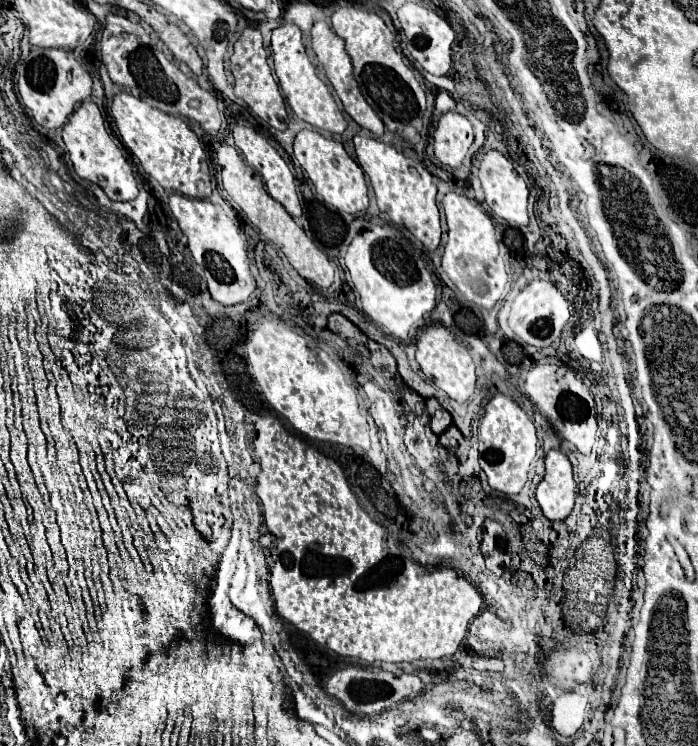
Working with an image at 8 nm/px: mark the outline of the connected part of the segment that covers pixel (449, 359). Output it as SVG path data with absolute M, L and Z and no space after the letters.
M428 326L424 328L416 338L416 360L426 374L426 378L432 378L432 382L444 390L452 400L466 402L474 394L476 388L476 372L474 372L474 360L466 346L458 344L454 334L446 330L444 326Z

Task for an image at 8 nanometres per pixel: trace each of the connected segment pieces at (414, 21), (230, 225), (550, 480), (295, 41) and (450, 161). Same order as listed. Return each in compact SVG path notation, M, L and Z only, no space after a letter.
M406 2L400 10L398 10L398 18L402 22L402 30L406 34L406 42L404 42L404 54L410 60L416 60L426 72L434 74L434 76L444 76L448 74L450 66L452 66L452 42L456 38L454 30L450 28L450 24L440 18L434 10Z
M182 194L170 196L170 210L182 234L188 238L188 248L194 260L198 262L198 266L204 268L204 276L212 298L222 306L234 306L246 302L250 294L256 290L256 280L250 272L248 246L240 222L228 218L220 208L216 208L208 200L188 198Z
M560 450L546 454L546 474L536 490L536 500L548 520L566 520L574 508L576 482L572 478L572 464Z
M290 22L278 26L276 30L272 30L272 44L270 46L272 46L274 70L276 70L276 76L280 80L282 94L284 94L286 102L290 104L290 108L294 110L294 114L300 120L304 120L316 128L322 128L322 130L328 130L334 134L342 134L346 130L344 116L338 110L328 86L318 78L314 66L310 64L310 60L306 56L300 28L296 24L290 24Z
M446 112L440 116L434 130L434 154L440 164L458 168L472 146L472 124L456 112Z

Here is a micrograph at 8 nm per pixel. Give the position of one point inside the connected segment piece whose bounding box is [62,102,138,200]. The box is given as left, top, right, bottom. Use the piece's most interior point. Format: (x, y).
(96, 156)

